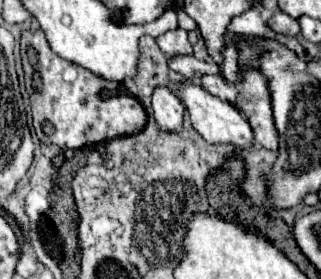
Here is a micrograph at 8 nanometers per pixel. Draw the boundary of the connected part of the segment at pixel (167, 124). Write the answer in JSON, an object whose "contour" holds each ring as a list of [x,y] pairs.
{"contour":[[[160,84],[154,88],[152,110],[154,110],[154,118],[162,130],[178,132],[182,128],[184,104],[180,104],[180,98],[168,86]]]}

